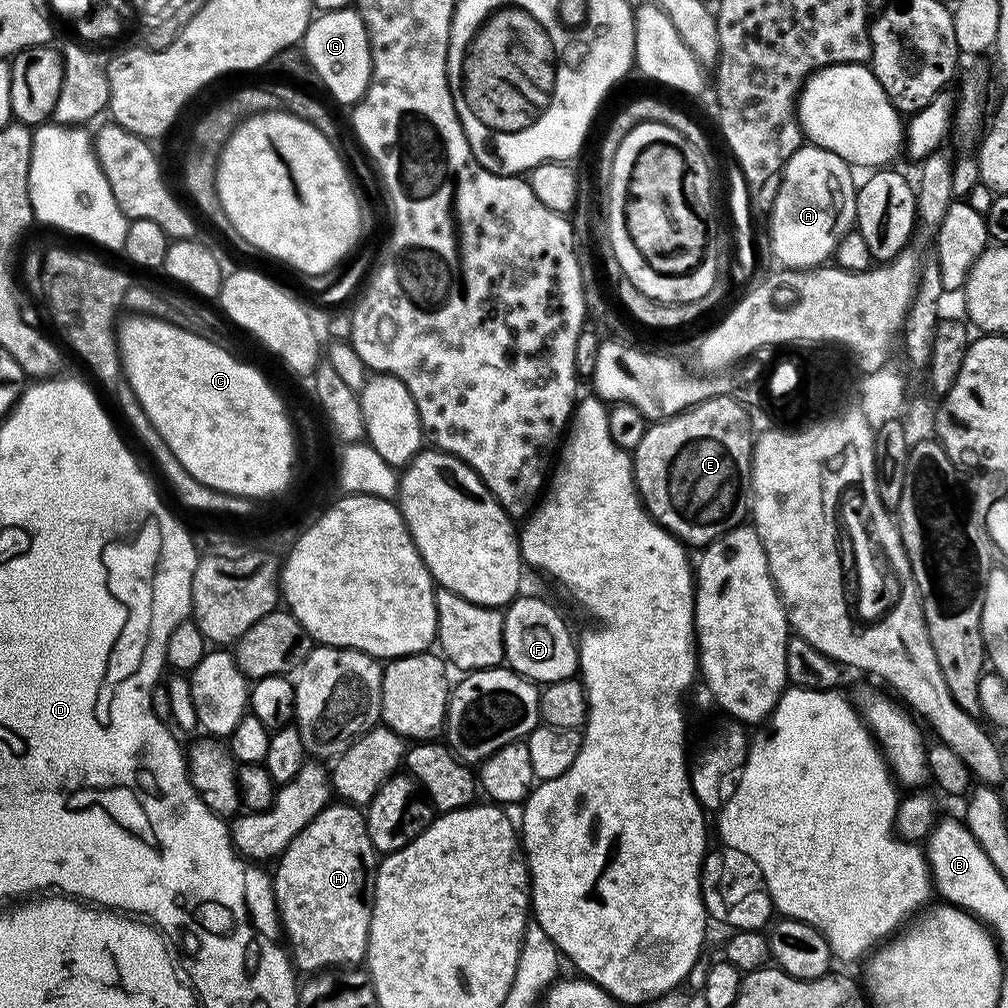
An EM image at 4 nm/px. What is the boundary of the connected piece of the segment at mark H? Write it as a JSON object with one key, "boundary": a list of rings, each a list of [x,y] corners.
{"boundary":[[[332,802],[327,808],[323,808],[319,814],[301,830],[290,842],[290,846],[279,857],[272,889],[276,892],[276,913],[280,915],[280,928],[288,935],[287,947],[290,949],[290,959],[301,973],[316,974],[321,970],[332,970],[337,966],[356,966],[368,955],[368,935],[370,934],[370,918],[372,917],[372,901],[370,897],[376,891],[376,870],[378,867],[378,853],[372,845],[372,835],[368,833],[368,822],[365,813],[359,807],[347,802]]]}

